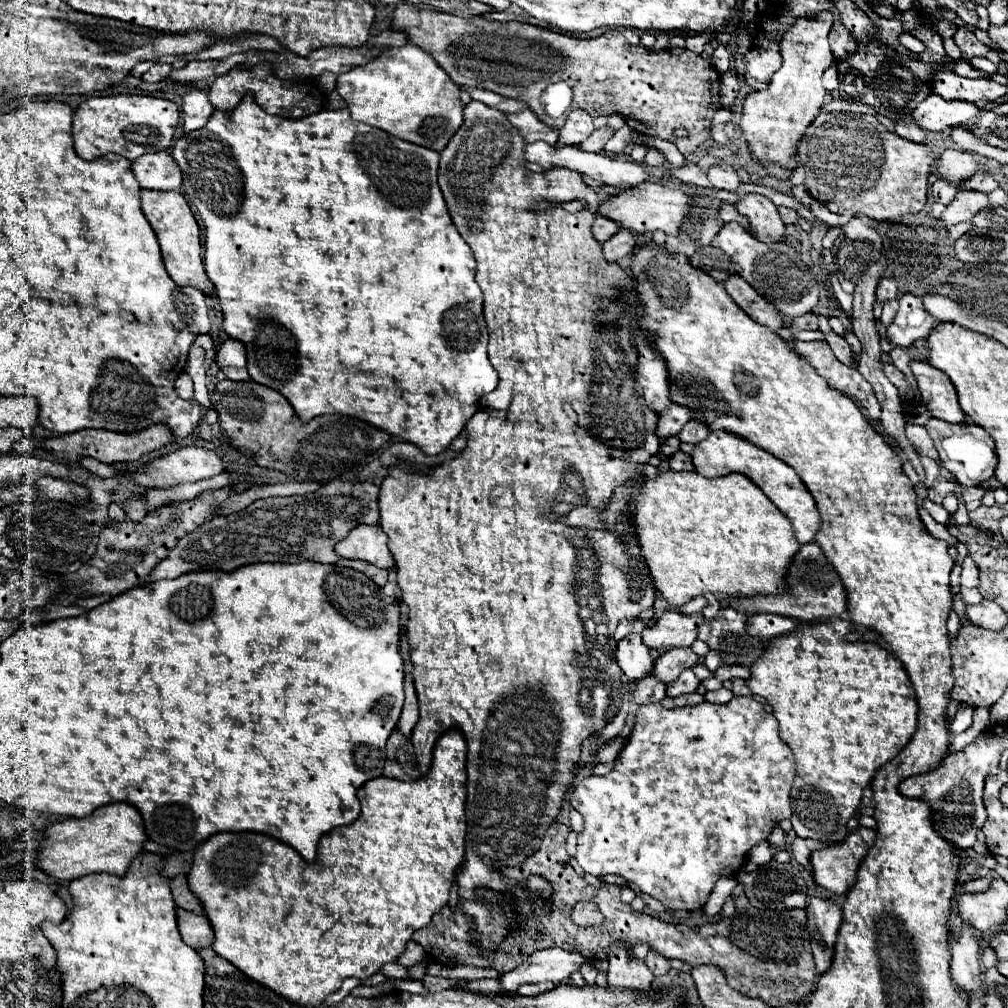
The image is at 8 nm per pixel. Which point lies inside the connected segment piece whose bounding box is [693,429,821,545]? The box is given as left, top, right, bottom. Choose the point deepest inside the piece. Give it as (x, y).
(721, 453)

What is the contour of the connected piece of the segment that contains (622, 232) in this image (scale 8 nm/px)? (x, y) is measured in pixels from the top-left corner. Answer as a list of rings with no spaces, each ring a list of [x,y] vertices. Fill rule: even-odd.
[[[619,229],[611,239],[603,243],[603,255],[611,257],[613,261],[619,261],[627,253],[631,253],[635,247],[635,235],[627,229]]]

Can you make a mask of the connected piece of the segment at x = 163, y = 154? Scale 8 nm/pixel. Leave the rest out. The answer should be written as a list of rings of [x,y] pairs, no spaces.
[[[159,151],[151,155],[143,155],[133,161],[133,173],[143,189],[157,191],[177,191],[181,189],[183,175],[179,173],[179,165],[169,151]]]

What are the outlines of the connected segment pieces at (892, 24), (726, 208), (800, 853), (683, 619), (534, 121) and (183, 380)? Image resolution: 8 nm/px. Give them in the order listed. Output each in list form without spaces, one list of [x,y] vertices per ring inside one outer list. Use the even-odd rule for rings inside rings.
[[[869,9],[867,15],[873,17],[873,21],[875,21],[877,29],[879,29],[877,37],[879,37],[883,43],[887,43],[889,47],[893,47],[893,49],[897,49],[897,51],[901,51],[901,53],[905,53],[905,55],[913,55],[911,51],[907,51],[907,49],[905,49],[903,45],[899,45],[899,41],[897,41],[897,35],[903,33],[903,29],[901,29],[901,11],[897,11],[891,19],[883,19],[883,17],[875,15],[871,9]]]
[[[721,203],[721,207],[719,207],[719,219],[723,221],[723,223],[729,223],[729,221],[737,221],[739,225],[743,225],[743,227],[747,227],[749,223],[747,223],[747,217],[743,217],[743,215],[739,215],[737,213],[737,209],[735,209],[735,205],[731,205],[731,203]]]
[[[795,837],[795,841],[793,841],[793,845],[791,845],[791,853],[793,853],[793,857],[805,867],[805,869],[809,869],[811,871],[811,867],[809,867],[809,853],[811,851],[815,851],[815,849],[823,849],[825,847],[825,843],[821,843],[821,841],[815,841],[815,839],[803,839],[803,837]]]
[[[667,611],[663,617],[657,619],[655,625],[643,629],[643,643],[659,651],[667,651],[673,647],[691,647],[703,621],[703,613],[685,615],[681,611]]]
[[[525,109],[525,111],[521,111],[521,113],[511,113],[511,115],[507,115],[507,117],[509,117],[509,121],[511,121],[517,129],[521,129],[521,135],[523,135],[529,143],[545,141],[545,143],[549,143],[549,145],[557,145],[557,131],[555,131],[553,127],[545,125],[543,121],[539,121],[539,117],[537,117],[533,111]]]
[[[181,373],[175,381],[175,391],[181,399],[193,399],[193,381],[187,373]]]

